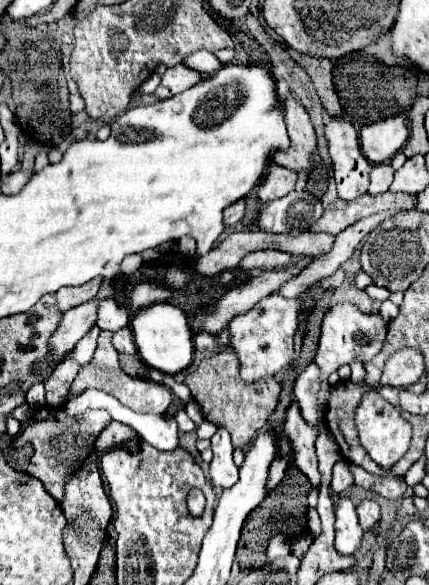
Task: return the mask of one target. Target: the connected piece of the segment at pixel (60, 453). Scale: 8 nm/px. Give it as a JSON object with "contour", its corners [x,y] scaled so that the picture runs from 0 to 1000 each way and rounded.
{"contour":[[[126,701],[121,711],[126,718],[117,715],[107,721],[70,721],[56,732],[56,745],[79,762],[79,779],[65,793],[65,810],[89,817],[112,838],[112,844],[140,858],[149,851],[149,827],[159,824],[159,814],[168,814],[168,807],[177,807],[177,800],[186,800],[186,793],[210,779],[224,745],[261,721],[261,715],[247,701],[205,701],[196,711],[177,711],[172,718],[145,708],[140,701]]]}

